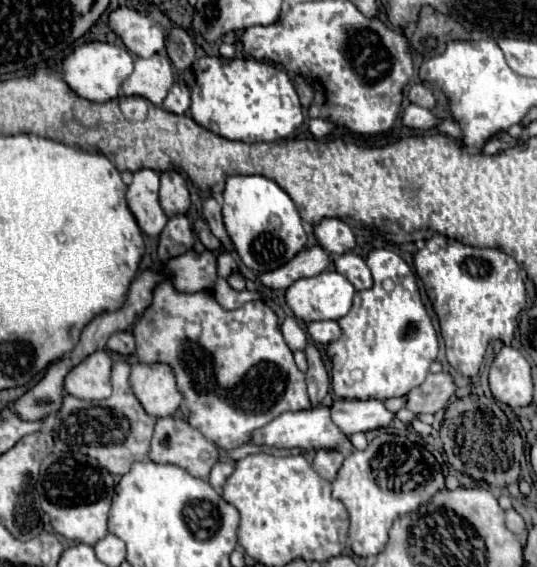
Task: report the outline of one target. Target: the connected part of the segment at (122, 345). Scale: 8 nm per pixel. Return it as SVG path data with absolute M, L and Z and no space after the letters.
M129 330L125 332L117 332L109 338L107 342L107 348L115 354L121 354L121 356L131 356L135 354L135 340L133 340L133 334Z

